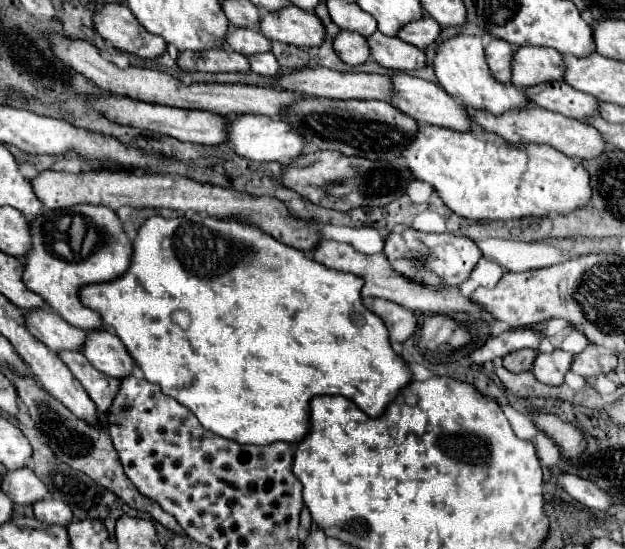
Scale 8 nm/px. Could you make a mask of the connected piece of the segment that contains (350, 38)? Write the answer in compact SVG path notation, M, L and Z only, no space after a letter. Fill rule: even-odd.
M341 30L339 36L335 38L333 46L335 46L335 52L339 54L339 58L349 66L359 66L369 60L369 44L357 32Z

